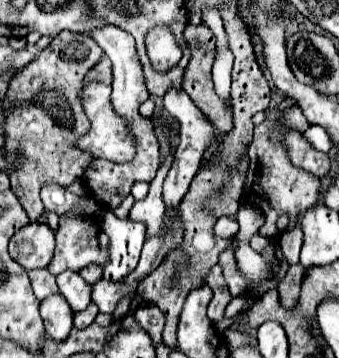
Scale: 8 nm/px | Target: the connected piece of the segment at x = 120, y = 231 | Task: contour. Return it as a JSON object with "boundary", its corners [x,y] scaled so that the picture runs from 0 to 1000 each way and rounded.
{"boundary":[[[316,595],[298,634],[322,656],[327,723],[304,746],[304,774],[345,785],[404,746],[410,707],[428,673],[428,628],[410,617],[357,617],[333,595]]]}

